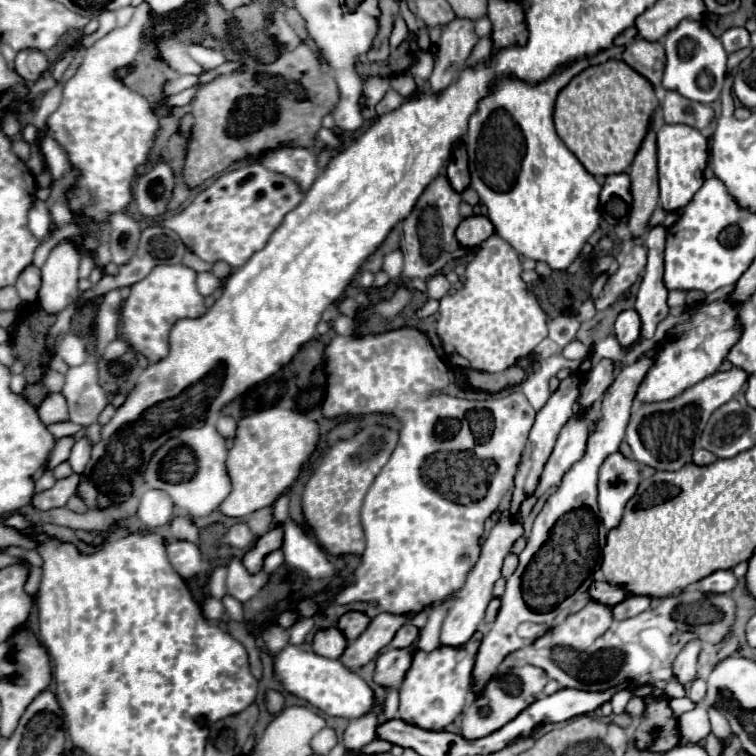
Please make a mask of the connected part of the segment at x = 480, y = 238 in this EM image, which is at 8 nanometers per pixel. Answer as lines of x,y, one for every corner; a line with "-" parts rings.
471,215
467,219
463,219
455,231
455,237
459,241
459,247
463,249
473,249
477,245
481,245
487,237
491,237
495,233
491,221
487,217
481,215

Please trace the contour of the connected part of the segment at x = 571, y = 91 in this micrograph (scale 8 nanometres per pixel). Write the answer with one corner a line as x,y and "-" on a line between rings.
609,59
581,71
559,93
555,103
555,129
591,175
605,177
631,167
657,107
659,101
653,85
625,61

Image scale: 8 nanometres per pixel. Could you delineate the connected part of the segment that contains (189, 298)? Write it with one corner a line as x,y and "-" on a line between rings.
159,265
145,279
131,285
131,295
121,307
123,337
143,355
149,363
157,363
169,353
169,331
171,327
185,317
201,317
207,307
203,295
195,285
197,273
185,265

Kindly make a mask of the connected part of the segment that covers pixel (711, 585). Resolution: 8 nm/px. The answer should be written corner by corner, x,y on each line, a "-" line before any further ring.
731,569
727,571
717,571
699,581
703,593
729,593
737,585
737,577
733,575

